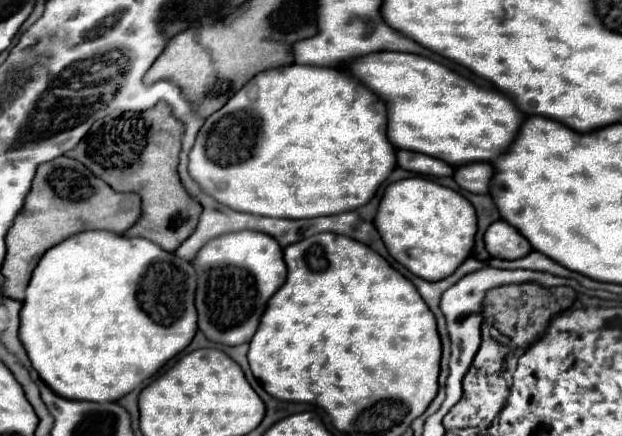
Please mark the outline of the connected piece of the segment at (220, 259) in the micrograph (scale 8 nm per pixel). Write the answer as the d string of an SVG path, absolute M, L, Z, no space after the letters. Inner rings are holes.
M238 231L208 241L192 261L198 275L196 309L198 329L206 339L222 345L250 343L268 299L286 281L286 263L280 245L266 233Z

